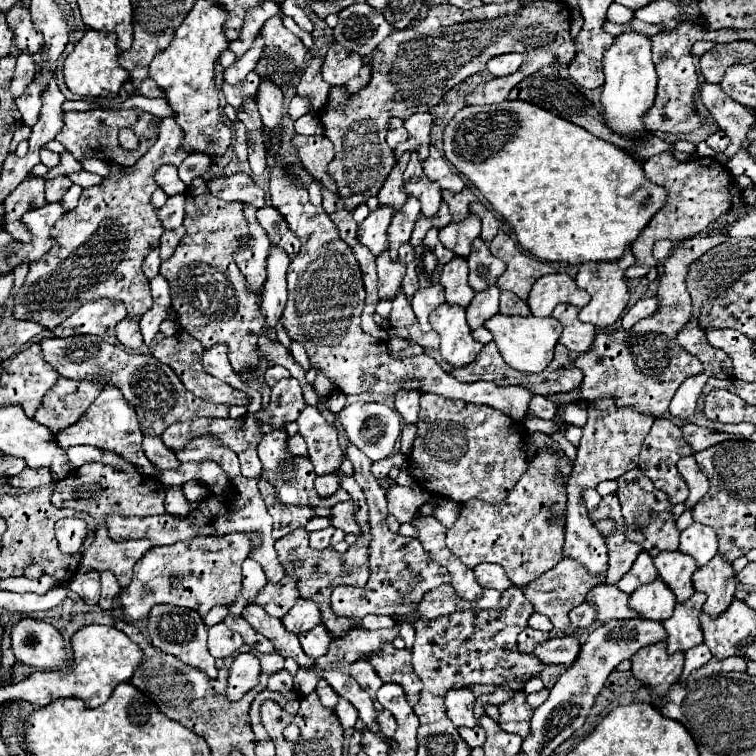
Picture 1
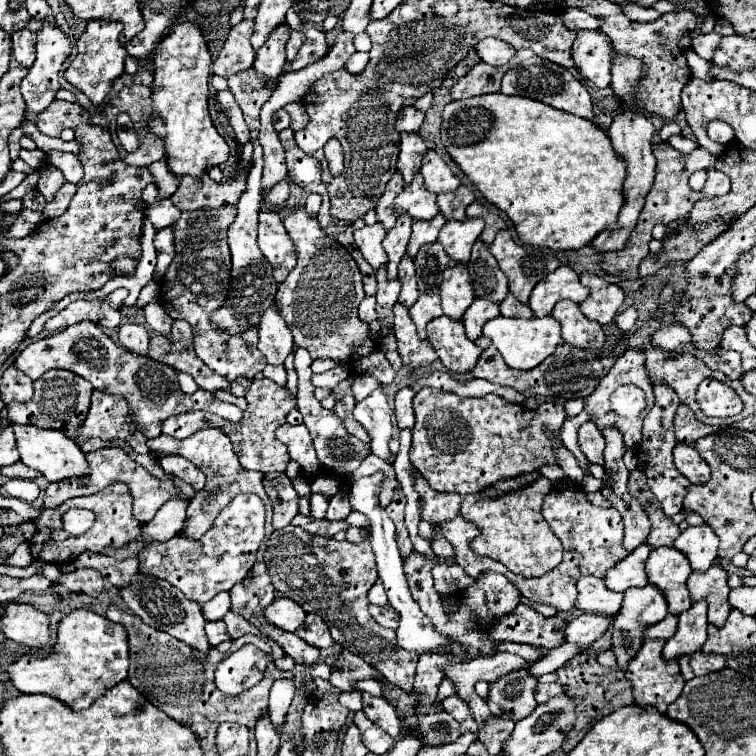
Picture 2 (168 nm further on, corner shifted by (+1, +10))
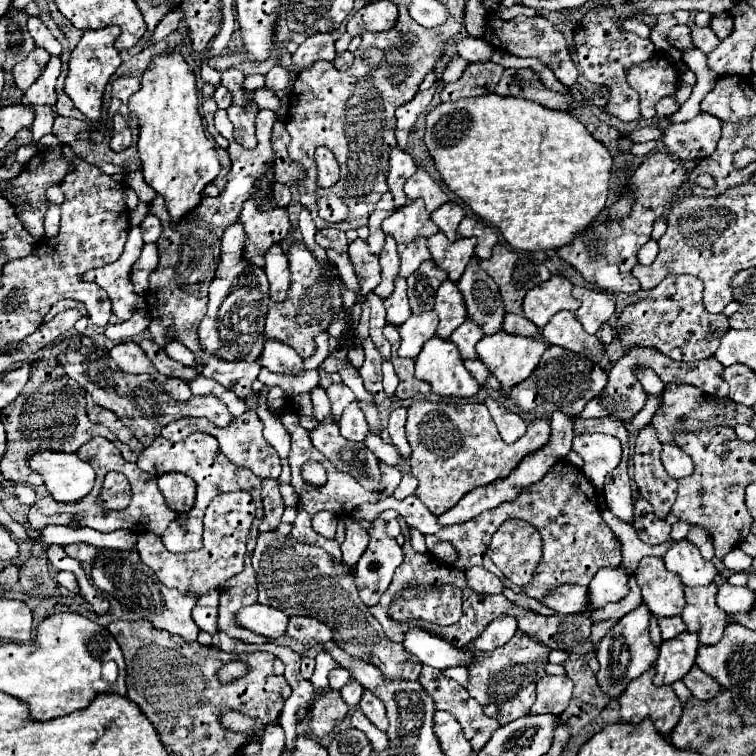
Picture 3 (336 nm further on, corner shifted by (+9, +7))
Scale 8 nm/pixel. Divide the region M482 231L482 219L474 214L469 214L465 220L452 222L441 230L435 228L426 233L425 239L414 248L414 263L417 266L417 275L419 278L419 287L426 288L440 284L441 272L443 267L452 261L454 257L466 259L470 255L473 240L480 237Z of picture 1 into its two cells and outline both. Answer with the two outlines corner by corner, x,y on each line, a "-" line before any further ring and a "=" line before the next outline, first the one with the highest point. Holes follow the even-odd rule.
469,214
465,220
452,222
438,230
438,237
442,245
453,251
456,257
466,259
470,255
473,240
480,237
482,219
=
433,228
426,233
421,244
414,248
414,257
419,287
426,288
440,284
443,267
456,255
442,245
438,237
438,230

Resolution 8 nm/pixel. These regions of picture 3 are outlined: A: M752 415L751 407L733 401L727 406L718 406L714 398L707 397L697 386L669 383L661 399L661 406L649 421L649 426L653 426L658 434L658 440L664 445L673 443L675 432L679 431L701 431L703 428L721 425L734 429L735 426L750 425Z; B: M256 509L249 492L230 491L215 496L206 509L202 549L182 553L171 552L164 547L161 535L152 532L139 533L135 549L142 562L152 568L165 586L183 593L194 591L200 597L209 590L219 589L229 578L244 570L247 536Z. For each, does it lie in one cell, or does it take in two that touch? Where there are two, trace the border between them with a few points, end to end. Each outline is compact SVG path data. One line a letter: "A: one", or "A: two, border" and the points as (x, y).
A: one
B: one

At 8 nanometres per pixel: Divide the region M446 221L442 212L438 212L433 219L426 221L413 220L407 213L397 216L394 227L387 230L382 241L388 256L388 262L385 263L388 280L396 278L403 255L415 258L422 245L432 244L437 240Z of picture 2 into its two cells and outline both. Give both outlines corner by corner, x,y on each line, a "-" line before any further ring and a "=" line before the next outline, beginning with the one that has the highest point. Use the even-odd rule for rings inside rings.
438,212
431,220
413,220
410,240
407,243
407,255
415,258
422,245
435,242
446,221
442,212
=
407,213
399,214
394,227
387,230
384,236
382,245
388,256
388,262
385,263
388,280
396,278
398,265
403,255
407,254
407,243
410,240
412,224
413,219

